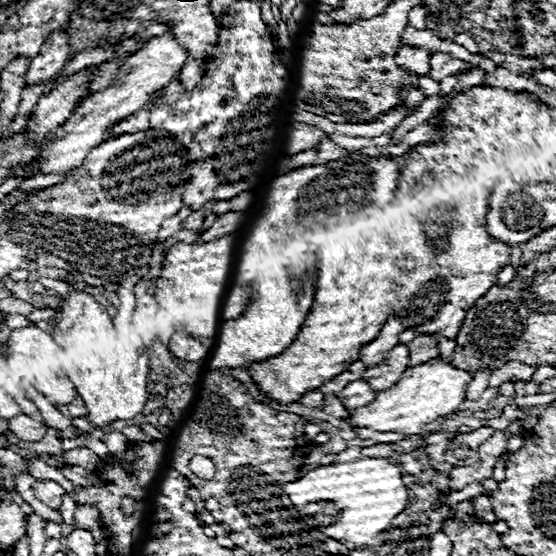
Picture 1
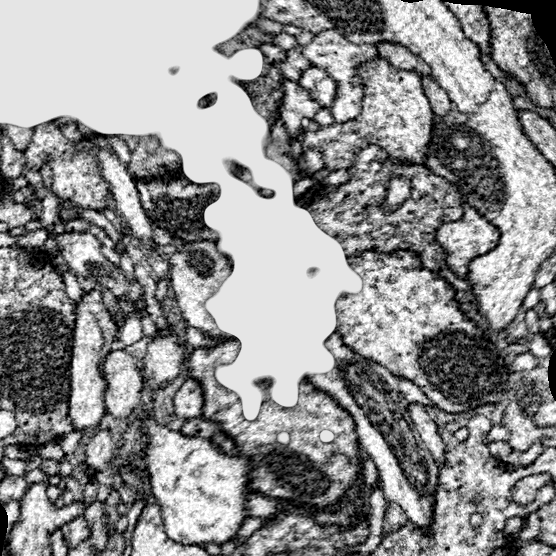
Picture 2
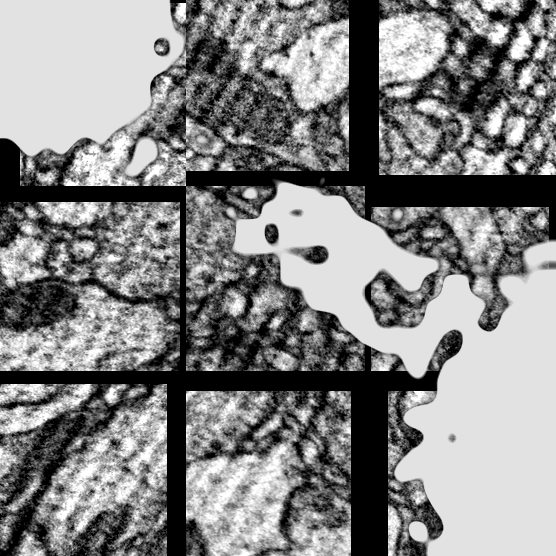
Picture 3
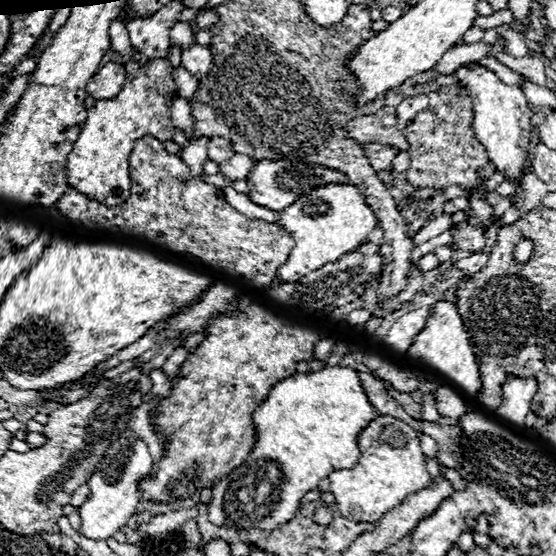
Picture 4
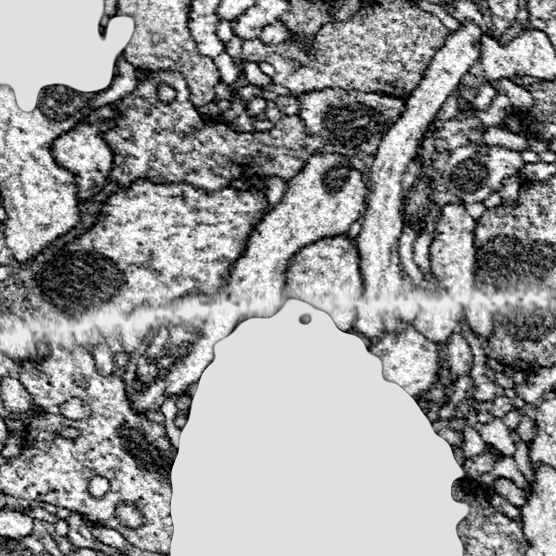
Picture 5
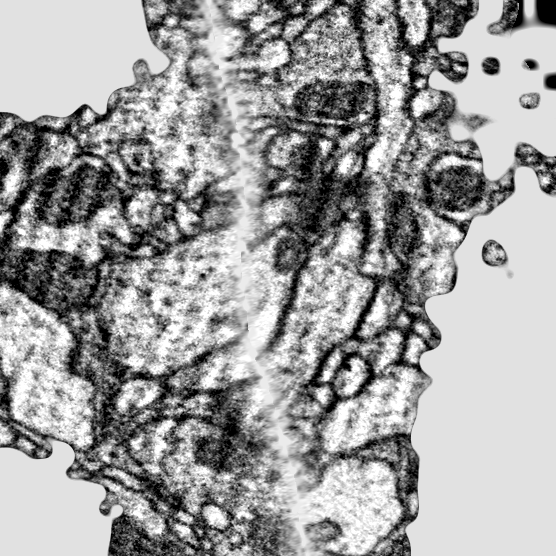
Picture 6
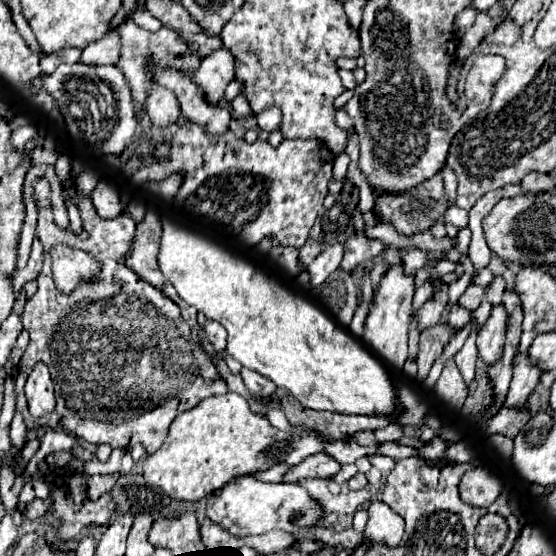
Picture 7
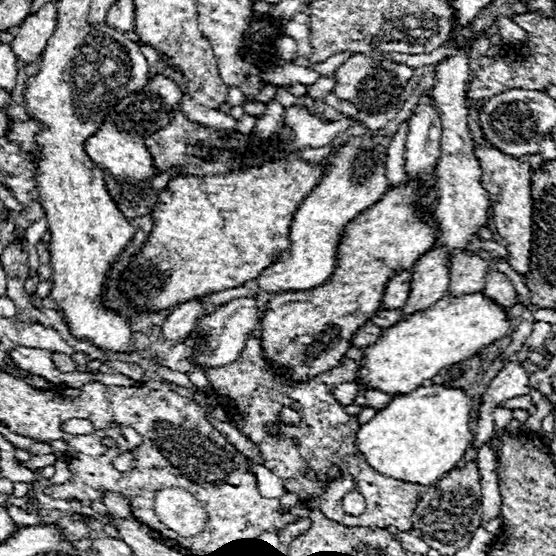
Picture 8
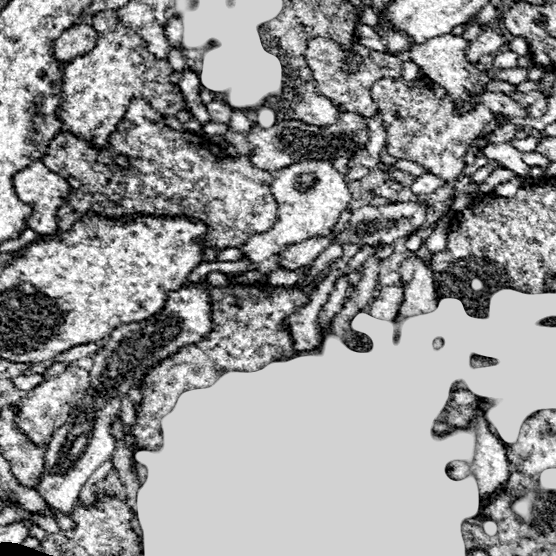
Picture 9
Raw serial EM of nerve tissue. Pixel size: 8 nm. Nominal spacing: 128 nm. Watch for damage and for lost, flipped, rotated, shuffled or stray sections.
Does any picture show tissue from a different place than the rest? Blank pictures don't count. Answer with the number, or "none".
7

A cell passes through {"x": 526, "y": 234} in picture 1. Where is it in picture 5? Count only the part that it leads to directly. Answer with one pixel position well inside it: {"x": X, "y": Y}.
{"x": 474, "y": 173}

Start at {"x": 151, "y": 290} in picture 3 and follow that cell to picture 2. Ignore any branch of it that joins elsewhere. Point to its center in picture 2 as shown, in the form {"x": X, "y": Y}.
{"x": 339, "y": 221}

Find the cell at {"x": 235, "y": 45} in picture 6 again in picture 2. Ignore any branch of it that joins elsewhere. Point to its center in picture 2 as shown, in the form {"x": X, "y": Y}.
{"x": 297, "y": 108}

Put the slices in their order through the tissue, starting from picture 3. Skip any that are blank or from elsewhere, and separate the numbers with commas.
3, 4, 9, 2, 5, 8, 6, 1

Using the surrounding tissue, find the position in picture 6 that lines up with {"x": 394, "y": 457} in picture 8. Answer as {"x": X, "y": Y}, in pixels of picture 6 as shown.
{"x": 327, "y": 531}

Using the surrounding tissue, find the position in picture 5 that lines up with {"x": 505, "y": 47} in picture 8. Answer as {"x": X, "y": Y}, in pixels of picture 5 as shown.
{"x": 493, "y": 99}

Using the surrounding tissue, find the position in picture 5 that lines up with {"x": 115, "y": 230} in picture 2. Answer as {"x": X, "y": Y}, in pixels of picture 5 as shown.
{"x": 431, "y": 142}

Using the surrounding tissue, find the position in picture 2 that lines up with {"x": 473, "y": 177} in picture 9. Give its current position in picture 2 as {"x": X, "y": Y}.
{"x": 45, "y": 228}

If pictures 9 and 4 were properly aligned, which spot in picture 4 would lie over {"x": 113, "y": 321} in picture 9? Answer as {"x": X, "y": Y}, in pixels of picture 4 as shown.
{"x": 153, "y": 313}

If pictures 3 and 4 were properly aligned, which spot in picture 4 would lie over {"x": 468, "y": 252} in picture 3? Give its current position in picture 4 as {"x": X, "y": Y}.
{"x": 510, "y": 208}

